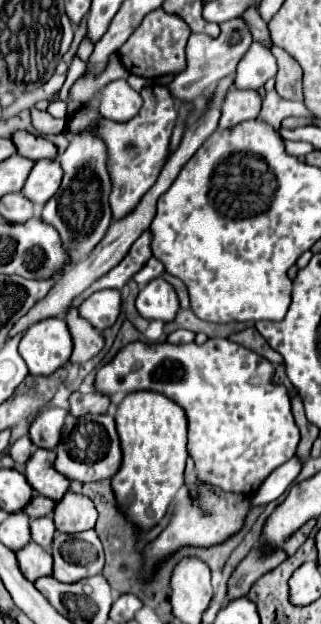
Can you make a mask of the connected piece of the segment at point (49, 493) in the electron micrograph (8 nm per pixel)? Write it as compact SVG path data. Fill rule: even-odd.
M38 448L32 454L32 458L26 462L24 476L26 476L26 480L30 482L30 486L34 488L36 494L52 498L52 500L58 502L68 492L70 478L56 472L54 460L56 460L56 454L52 450L40 450Z

